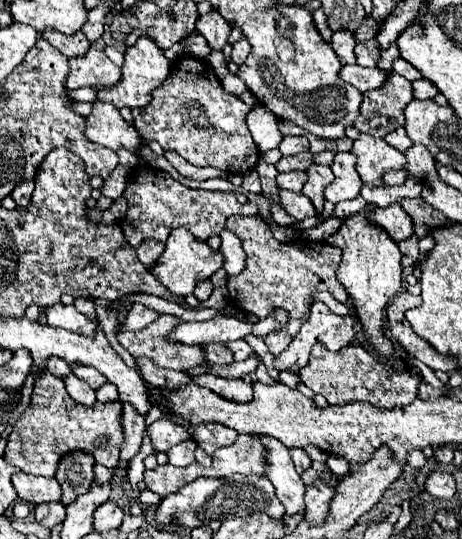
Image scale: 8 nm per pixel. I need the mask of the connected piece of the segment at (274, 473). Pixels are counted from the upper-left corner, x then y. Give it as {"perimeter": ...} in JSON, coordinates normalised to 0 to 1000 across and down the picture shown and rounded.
{"perimeter":[[[556,805],[556,813],[569,824],[574,883],[595,902],[600,924],[613,931],[613,939],[626,954],[660,950],[660,935],[656,935],[660,898],[656,898],[652,883],[639,876],[626,835],[617,827],[608,827],[608,820],[600,820],[600,813],[582,813],[574,805]]]}

